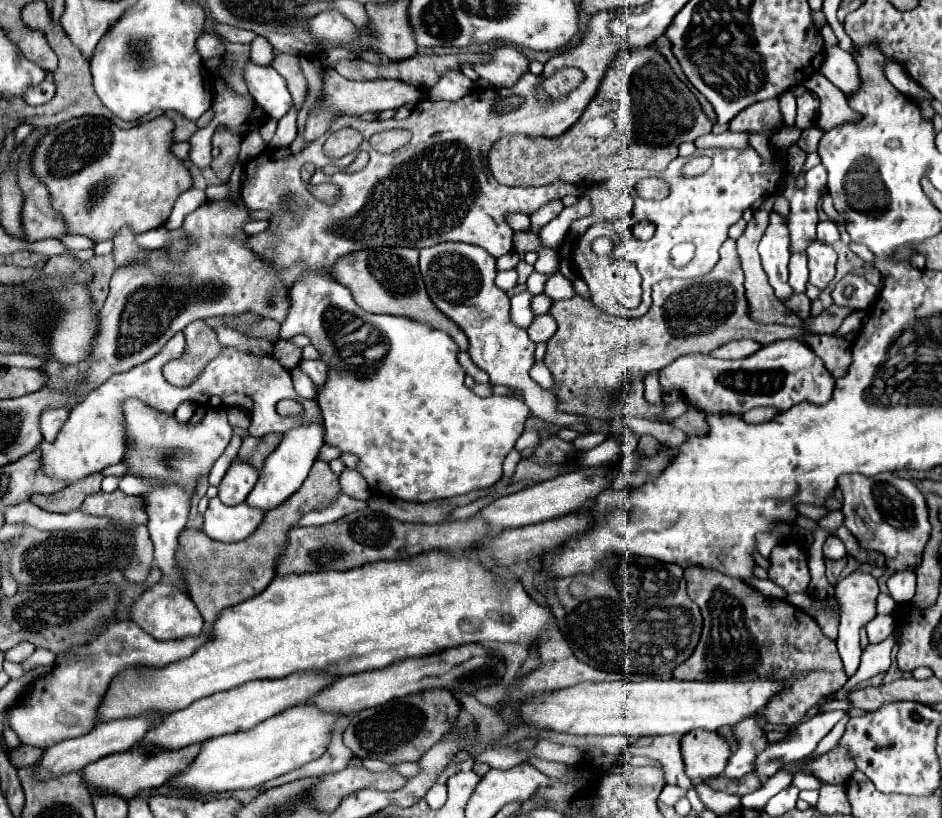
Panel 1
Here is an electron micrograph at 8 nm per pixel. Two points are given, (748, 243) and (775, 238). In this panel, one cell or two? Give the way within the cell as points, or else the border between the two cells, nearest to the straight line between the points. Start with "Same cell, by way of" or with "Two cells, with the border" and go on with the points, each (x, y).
Two cells, with the border (773, 210), (770, 213), (768, 228), (760, 241), (758, 251), (762, 267), (766, 272), (774, 295), (777, 297), (777, 300), (785, 302)

